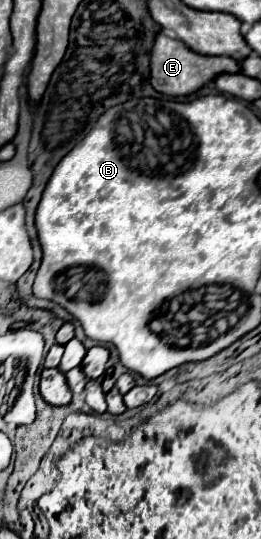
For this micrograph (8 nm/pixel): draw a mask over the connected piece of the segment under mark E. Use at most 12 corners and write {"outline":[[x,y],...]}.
{"outline":[[156,35],[150,85],[188,97],[220,73],[230,57],[206,57],[180,39]]}

